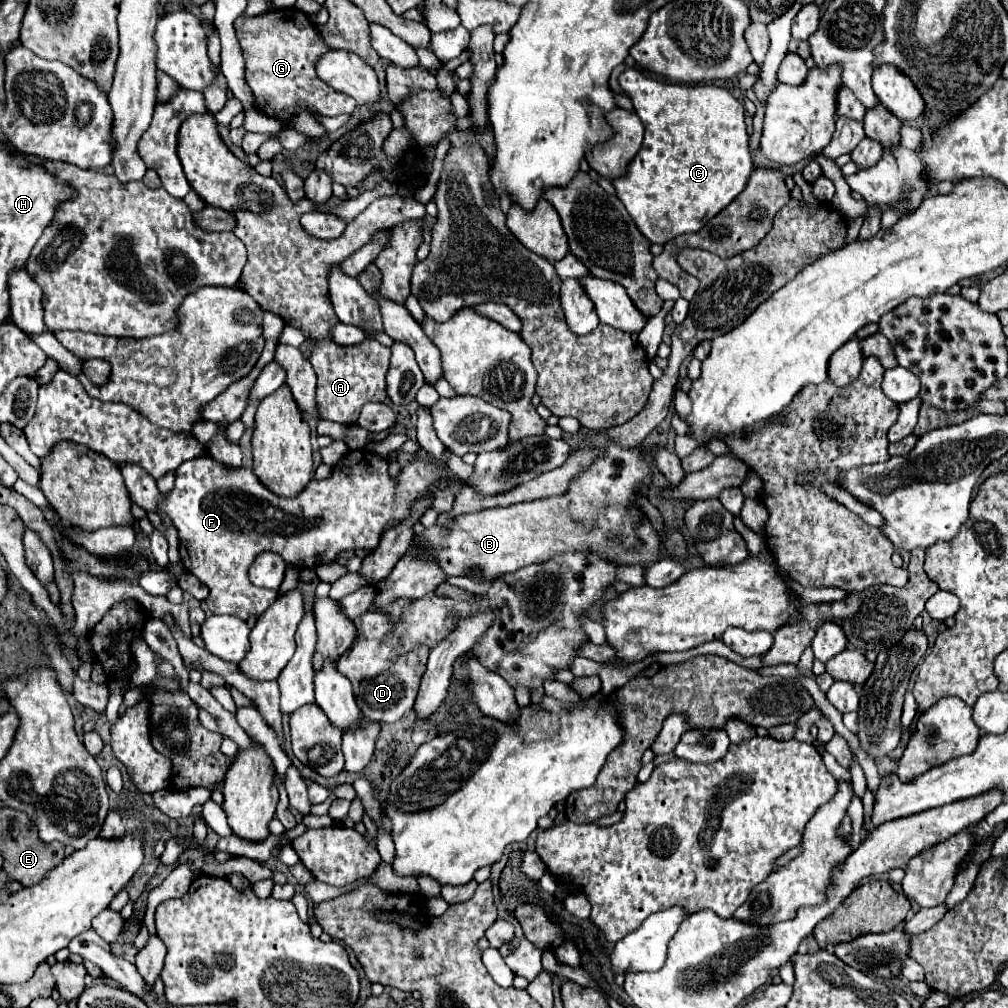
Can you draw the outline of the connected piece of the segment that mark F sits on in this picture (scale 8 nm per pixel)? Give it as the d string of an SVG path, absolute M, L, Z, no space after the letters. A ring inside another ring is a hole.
M366 449L348 451L336 463L332 477L322 481L312 479L296 497L274 495L268 487L260 483L260 479L250 469L242 467L242 471L226 471L226 467L222 467L210 457L198 457L198 459L182 463L182 467L178 467L178 473L176 473L176 485L166 495L158 491L154 477L148 475L140 465L124 463L120 465L120 471L126 479L126 487L128 487L132 503L142 507L146 513L160 511L172 519L180 539L180 559L184 569L194 573L210 589L210 595L206 599L208 609L214 615L236 615L240 619L248 619L250 615L262 615L278 596L276 591L258 588L249 580L248 570L258 553L276 551L284 555L286 563L292 563L296 567L316 567L316 565L334 561L336 555L346 549L374 551L386 527L391 521L406 519L412 503L422 493L432 495L432 507L438 513L448 511L454 503L454 495L458 493L458 489L440 489L432 485L432 481L436 481L438 477L446 477L444 469L440 469L438 463L428 463L428 461L420 463L420 459L412 461L404 467L404 471L400 473L400 479L394 481L388 475L386 459Z

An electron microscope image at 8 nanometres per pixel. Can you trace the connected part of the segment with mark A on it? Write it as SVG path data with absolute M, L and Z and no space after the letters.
M212 113L190 115L182 123L178 133L178 157L182 161L188 183L208 205L222 207L232 213L244 213L236 215L238 227L234 229L236 237L242 239L248 249L248 263L244 265L240 279L246 287L246 293L250 293L262 309L278 313L286 325L298 327L304 337L312 341L314 351L310 355L310 363L318 375L316 391L322 417L350 425L352 421L358 421L364 403L382 403L386 399L384 377L389 369L390 349L375 339L351 345L351 349L350 346L334 341L332 327L338 325L338 317L334 315L334 307L328 297L326 275L330 263L348 259L354 251L370 243L378 231L390 229L406 219L422 219L426 215L424 205L414 197L380 197L354 221L350 221L346 231L334 243L308 235L300 225L298 215L306 211L328 213L334 207L346 203L350 197L332 197L322 205L314 205L306 197L302 197L298 203L292 203L286 191L272 177L258 175L248 163L242 163L228 149L218 133L218 123Z

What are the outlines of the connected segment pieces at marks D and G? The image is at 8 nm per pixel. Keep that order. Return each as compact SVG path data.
M378 609L366 611L354 623L358 627L358 639L352 643L350 651L338 659L338 671L352 681L356 703L366 719L378 723L396 723L416 703L430 647L418 645L416 649L404 651L398 657L390 657L390 647L382 641L386 635L392 635L396 627L396 619L392 619L390 613Z
M290 7L268 11L252 19L240 15L234 21L234 27L246 61L246 81L256 97L256 109L260 113L286 121L304 109L310 113L318 111L324 117L350 115L354 111L356 101L326 85L314 71L318 55L328 51L328 45L318 37L316 27L308 21L306 13Z

